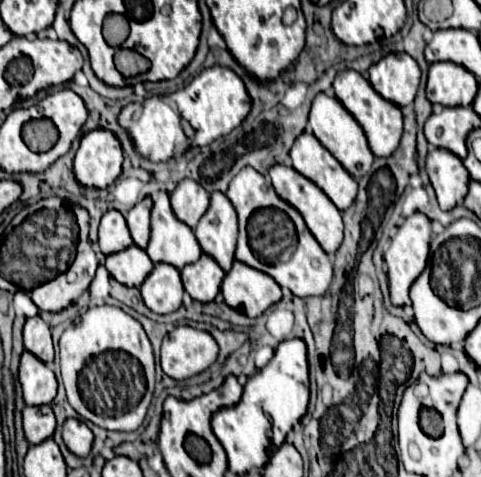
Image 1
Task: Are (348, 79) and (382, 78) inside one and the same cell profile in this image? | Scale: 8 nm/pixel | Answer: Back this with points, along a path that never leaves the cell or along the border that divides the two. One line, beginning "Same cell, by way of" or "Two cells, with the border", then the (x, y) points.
Two cells, with the border (367, 78), (371, 86), (383, 98), (386, 98), (389, 102), (394, 102), (401, 109)

